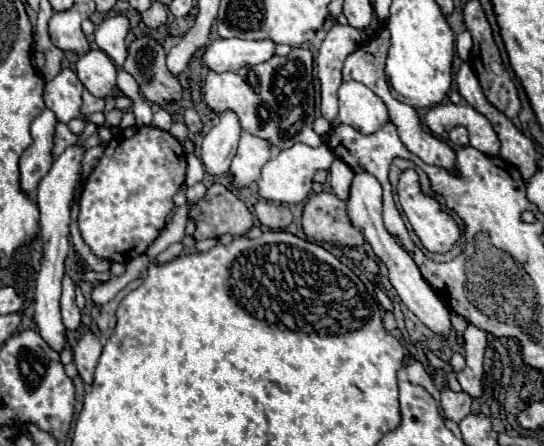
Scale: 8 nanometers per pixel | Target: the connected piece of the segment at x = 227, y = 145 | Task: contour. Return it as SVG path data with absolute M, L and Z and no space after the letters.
M227 109L219 113L215 125L205 135L201 145L201 159L209 175L219 177L229 169L231 159L235 157L239 135L241 135L241 125L235 111Z

